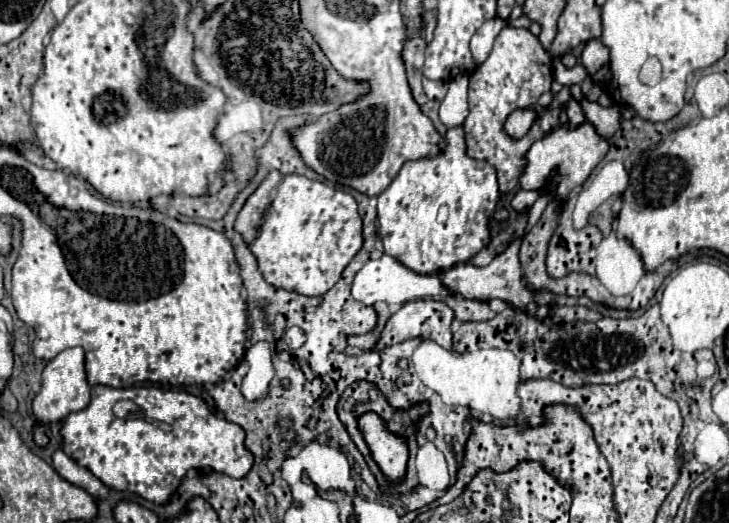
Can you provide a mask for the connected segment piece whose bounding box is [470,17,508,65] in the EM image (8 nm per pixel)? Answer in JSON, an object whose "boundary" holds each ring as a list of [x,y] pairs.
{"boundary":[[[494,17],[494,19],[486,21],[486,23],[474,33],[474,37],[472,37],[472,41],[470,41],[470,49],[472,49],[472,55],[474,55],[474,59],[476,59],[476,65],[480,65],[480,63],[488,57],[496,35],[500,33],[500,29],[506,27],[506,23],[508,23],[506,19]]]}

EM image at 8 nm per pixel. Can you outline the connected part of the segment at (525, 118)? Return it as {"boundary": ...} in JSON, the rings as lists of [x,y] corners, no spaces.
{"boundary":[[[518,109],[518,111],[510,113],[510,117],[504,123],[504,129],[512,137],[522,137],[522,135],[528,133],[530,125],[534,123],[534,119],[536,119],[536,111],[532,111],[532,109]]]}

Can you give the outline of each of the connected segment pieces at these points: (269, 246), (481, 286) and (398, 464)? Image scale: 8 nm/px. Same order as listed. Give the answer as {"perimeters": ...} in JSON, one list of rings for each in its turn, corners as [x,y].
{"perimeters":[[[[272,171],[242,207],[234,229],[258,259],[264,279],[300,295],[324,295],[362,247],[362,219],[352,195],[302,175]]],[[[522,238],[515,240],[504,253],[496,255],[494,261],[486,267],[474,267],[472,263],[460,263],[460,265],[456,265],[444,273],[438,273],[438,275],[450,291],[454,291],[466,299],[488,301],[488,299],[496,297],[496,299],[510,303],[516,309],[524,309],[532,301],[532,291],[522,281],[522,269],[520,269],[520,261],[518,261],[518,247],[521,243]]],[[[366,413],[360,417],[360,431],[372,451],[374,461],[380,465],[382,473],[390,481],[400,481],[406,473],[408,447],[402,439],[394,437],[384,429],[384,421],[376,413]]]]}

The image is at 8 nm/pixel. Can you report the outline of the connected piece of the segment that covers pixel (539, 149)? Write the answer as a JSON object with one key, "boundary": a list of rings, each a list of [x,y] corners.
{"boundary":[[[584,123],[582,127],[578,127],[574,131],[568,131],[568,127],[562,125],[562,127],[554,129],[552,133],[548,133],[544,139],[536,141],[530,147],[530,151],[526,153],[528,165],[526,165],[526,169],[524,169],[522,177],[520,177],[520,185],[522,185],[522,189],[540,189],[546,183],[546,177],[550,175],[550,171],[554,167],[558,167],[558,177],[556,177],[558,191],[556,191],[556,197],[566,199],[568,193],[576,185],[582,185],[588,179],[592,169],[604,159],[606,151],[608,151],[608,141],[598,137],[590,123]]]}

